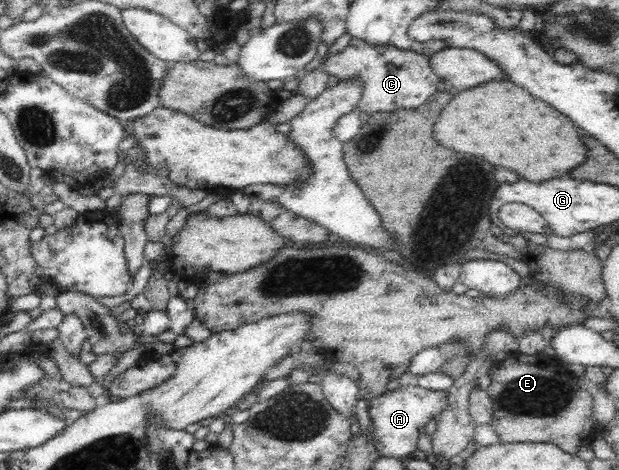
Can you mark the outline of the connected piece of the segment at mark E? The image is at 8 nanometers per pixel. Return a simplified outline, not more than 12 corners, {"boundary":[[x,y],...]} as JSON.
{"boundary":[[520,354],[488,374],[500,443],[568,453],[597,432],[576,371]]}

